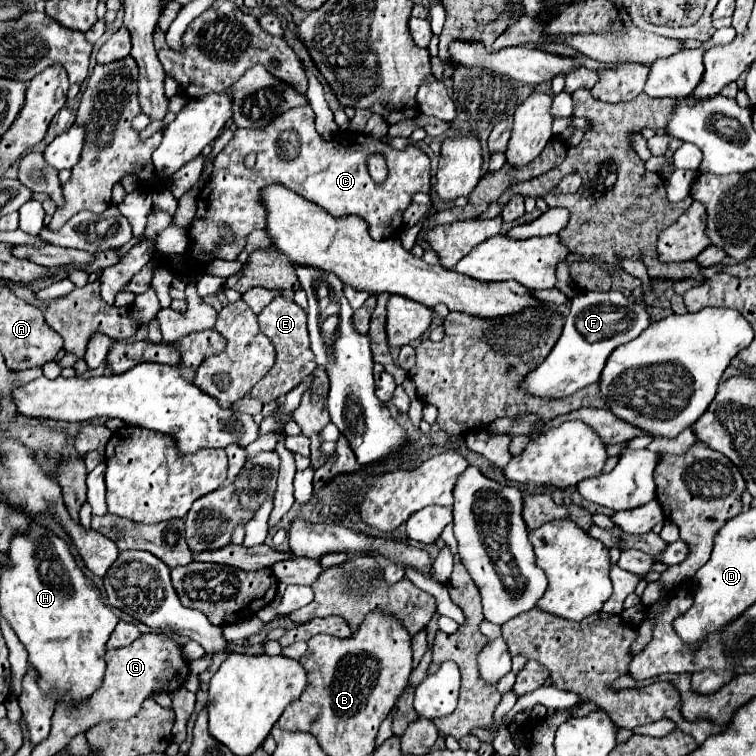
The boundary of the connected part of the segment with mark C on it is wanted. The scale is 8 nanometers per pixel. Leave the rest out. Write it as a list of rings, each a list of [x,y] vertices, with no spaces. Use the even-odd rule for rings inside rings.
[[[310,105],[288,109],[266,127],[236,129],[230,143],[222,153],[218,153],[212,175],[200,195],[206,209],[198,209],[188,227],[190,247],[182,257],[178,273],[184,273],[184,265],[186,273],[194,273],[198,267],[206,265],[206,257],[236,261],[246,247],[248,235],[256,229],[266,229],[266,207],[260,199],[266,185],[284,185],[300,197],[316,203],[332,217],[358,215],[368,223],[370,237],[374,241],[382,241],[398,235],[402,229],[402,213],[410,205],[412,195],[418,191],[430,193],[430,181],[430,159],[416,145],[408,145],[404,151],[398,151],[378,139],[352,131],[338,133],[332,141],[324,141],[314,129]],[[248,153],[258,155],[252,169],[244,165],[244,157]],[[374,153],[380,153],[386,159],[388,177],[384,183],[374,183],[366,173],[366,159]],[[220,227],[226,227],[232,239],[224,239],[220,235]]]

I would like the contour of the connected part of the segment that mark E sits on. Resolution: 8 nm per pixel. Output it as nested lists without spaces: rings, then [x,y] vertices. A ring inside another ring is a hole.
[[[278,295],[258,315],[258,325],[260,325],[260,331],[272,341],[276,349],[276,361],[274,361],[274,367],[264,375],[264,379],[258,381],[258,385],[254,385],[252,397],[262,399],[262,401],[276,401],[288,391],[292,391],[296,385],[300,385],[316,369],[314,353],[310,349],[308,329],[306,329],[306,311],[298,307],[292,299]]]

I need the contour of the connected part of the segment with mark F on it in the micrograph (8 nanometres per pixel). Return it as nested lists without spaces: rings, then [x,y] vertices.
[[[586,291],[572,297],[570,303],[572,309],[564,319],[564,329],[558,343],[554,345],[546,361],[538,369],[534,369],[522,383],[522,389],[526,389],[528,393],[546,399],[562,399],[586,385],[600,381],[602,369],[612,351],[636,339],[650,325],[646,307],[632,303],[620,291]]]

